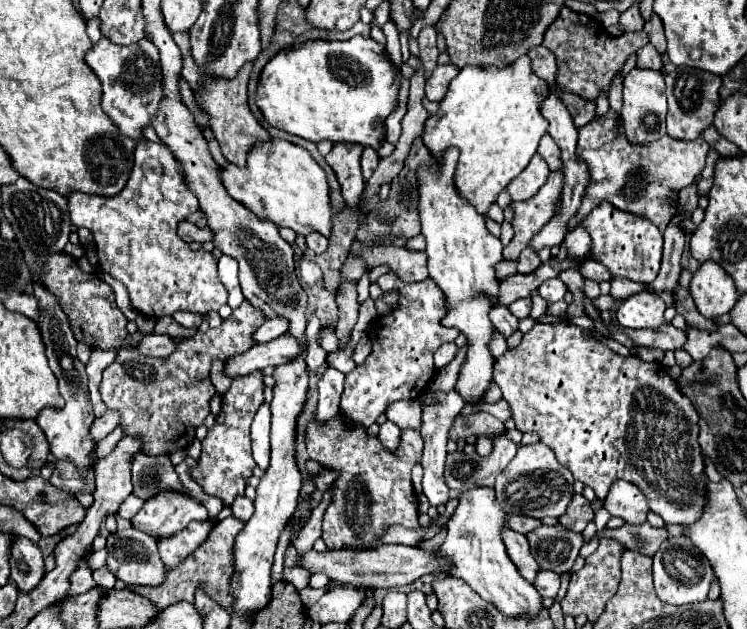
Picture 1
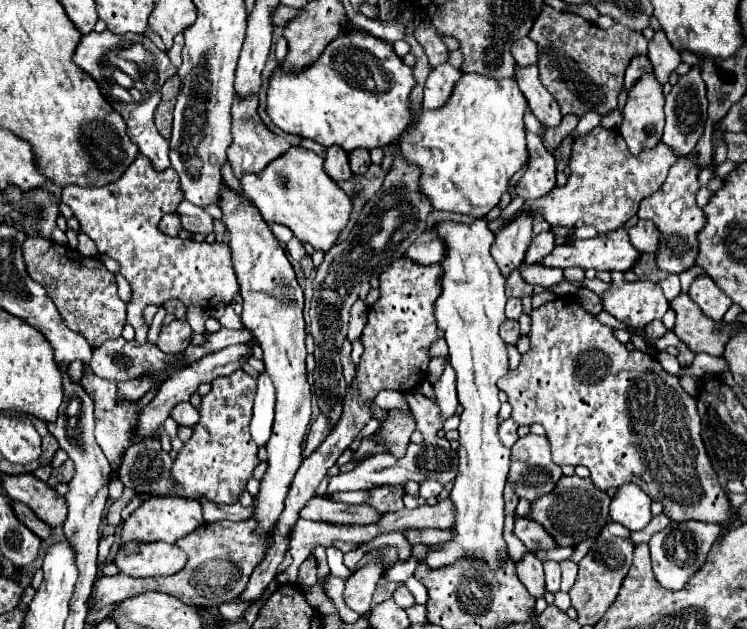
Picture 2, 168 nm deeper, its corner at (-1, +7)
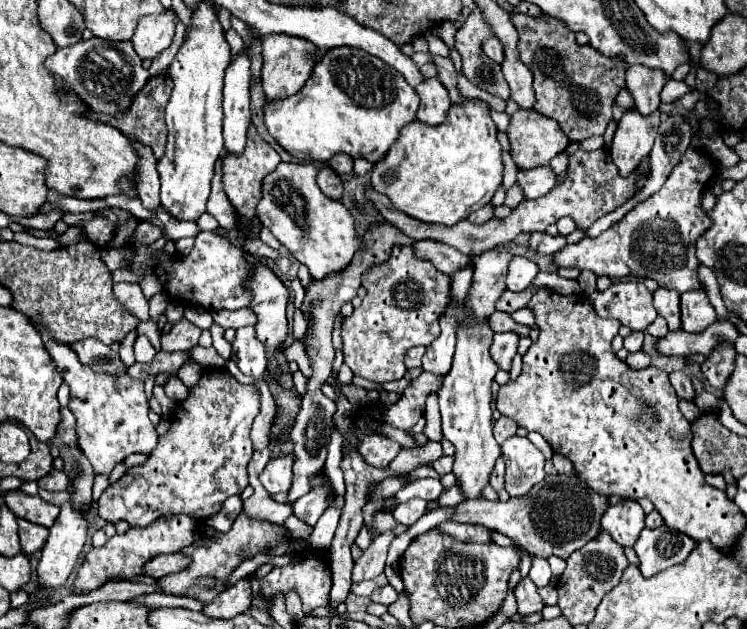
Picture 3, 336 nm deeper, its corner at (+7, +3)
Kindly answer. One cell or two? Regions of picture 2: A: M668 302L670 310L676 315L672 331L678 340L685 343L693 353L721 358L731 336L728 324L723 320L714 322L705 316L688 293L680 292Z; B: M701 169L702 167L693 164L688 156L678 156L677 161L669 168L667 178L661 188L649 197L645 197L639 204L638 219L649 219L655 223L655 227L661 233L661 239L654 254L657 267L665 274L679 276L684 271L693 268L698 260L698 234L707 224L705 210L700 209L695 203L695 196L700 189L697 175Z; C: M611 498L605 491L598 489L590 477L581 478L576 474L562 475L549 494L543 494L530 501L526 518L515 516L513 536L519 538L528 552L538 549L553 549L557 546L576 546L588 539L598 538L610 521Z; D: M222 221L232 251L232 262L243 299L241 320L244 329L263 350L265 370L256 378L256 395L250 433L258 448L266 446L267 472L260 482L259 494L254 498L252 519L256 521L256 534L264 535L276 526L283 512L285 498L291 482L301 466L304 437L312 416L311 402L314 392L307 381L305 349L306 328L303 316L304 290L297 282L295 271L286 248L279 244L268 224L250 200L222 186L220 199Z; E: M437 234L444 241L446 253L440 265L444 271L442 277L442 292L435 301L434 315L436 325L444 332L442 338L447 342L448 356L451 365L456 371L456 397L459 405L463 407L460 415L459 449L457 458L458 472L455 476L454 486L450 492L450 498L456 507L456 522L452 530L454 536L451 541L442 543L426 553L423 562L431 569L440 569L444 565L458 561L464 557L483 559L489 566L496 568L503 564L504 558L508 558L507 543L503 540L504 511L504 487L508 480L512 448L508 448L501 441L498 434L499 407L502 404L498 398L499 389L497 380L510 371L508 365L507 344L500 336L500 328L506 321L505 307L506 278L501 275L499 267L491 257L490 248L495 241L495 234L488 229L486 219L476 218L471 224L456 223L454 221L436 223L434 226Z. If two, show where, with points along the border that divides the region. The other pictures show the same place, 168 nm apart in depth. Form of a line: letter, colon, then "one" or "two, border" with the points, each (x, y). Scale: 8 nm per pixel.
A: one
B: one
C: two, border (525, 518), (537, 522), (550, 534), (558, 545)
D: two, border (265, 369), (275, 391), (274, 415), (270, 436), (266, 441), (266, 445)
E: one

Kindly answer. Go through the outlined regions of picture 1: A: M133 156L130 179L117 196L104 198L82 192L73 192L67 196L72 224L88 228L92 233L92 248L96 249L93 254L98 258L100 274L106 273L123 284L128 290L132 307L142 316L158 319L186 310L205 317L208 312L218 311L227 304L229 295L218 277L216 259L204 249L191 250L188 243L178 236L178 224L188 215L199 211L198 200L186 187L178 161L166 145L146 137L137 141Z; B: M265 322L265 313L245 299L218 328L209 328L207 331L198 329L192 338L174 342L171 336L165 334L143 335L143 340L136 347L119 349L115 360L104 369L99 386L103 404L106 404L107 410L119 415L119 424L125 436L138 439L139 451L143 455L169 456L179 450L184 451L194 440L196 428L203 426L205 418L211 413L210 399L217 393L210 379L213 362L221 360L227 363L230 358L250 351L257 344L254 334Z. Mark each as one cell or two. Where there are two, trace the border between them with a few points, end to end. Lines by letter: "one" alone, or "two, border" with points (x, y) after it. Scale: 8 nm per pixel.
A: one
B: two, border (177, 342), (174, 349), (166, 356), (142, 355), (135, 347)

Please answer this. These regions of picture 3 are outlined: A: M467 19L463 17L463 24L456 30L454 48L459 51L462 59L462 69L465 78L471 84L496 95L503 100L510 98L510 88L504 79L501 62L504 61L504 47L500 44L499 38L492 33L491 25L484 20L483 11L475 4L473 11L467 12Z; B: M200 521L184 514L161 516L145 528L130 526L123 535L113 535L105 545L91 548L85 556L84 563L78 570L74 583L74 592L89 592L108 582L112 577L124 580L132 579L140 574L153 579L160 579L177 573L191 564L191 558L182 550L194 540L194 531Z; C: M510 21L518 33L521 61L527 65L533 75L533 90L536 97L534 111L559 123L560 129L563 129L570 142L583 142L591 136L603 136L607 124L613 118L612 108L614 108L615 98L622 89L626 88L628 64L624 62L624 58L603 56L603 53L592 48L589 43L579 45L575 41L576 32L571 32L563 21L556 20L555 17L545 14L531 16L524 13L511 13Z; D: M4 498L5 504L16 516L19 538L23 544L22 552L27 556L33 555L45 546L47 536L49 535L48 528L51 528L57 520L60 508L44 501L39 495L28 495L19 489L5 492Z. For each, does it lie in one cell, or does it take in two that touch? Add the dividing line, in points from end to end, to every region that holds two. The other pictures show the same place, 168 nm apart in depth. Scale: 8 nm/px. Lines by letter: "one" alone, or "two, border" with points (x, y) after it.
A: two, border (494, 36), (488, 37), (482, 43), (482, 50), (488, 57), (499, 64)
B: two, border (181, 552), (173, 551), (152, 556), (142, 566), (142, 573)
C: one
D: two, border (16, 518), (25, 518), (30, 522), (47, 528)

